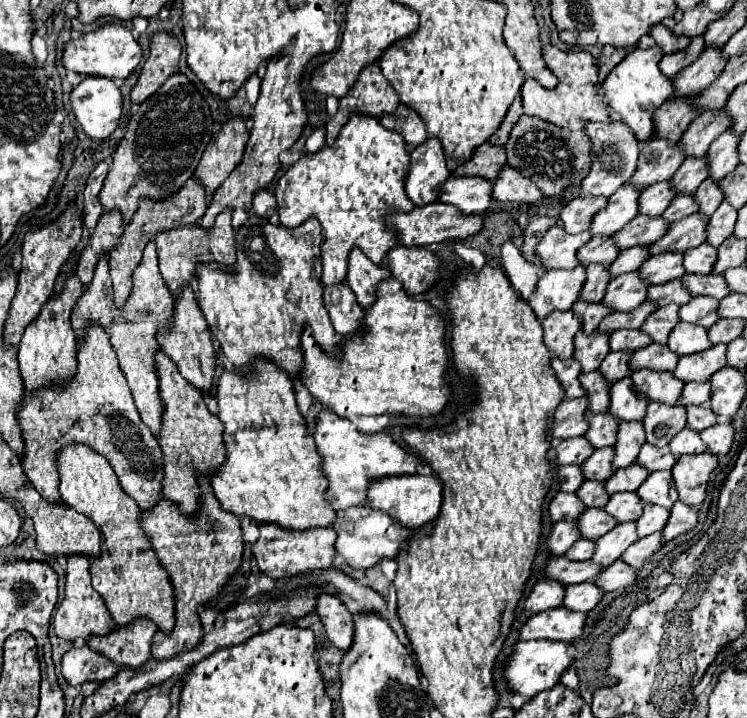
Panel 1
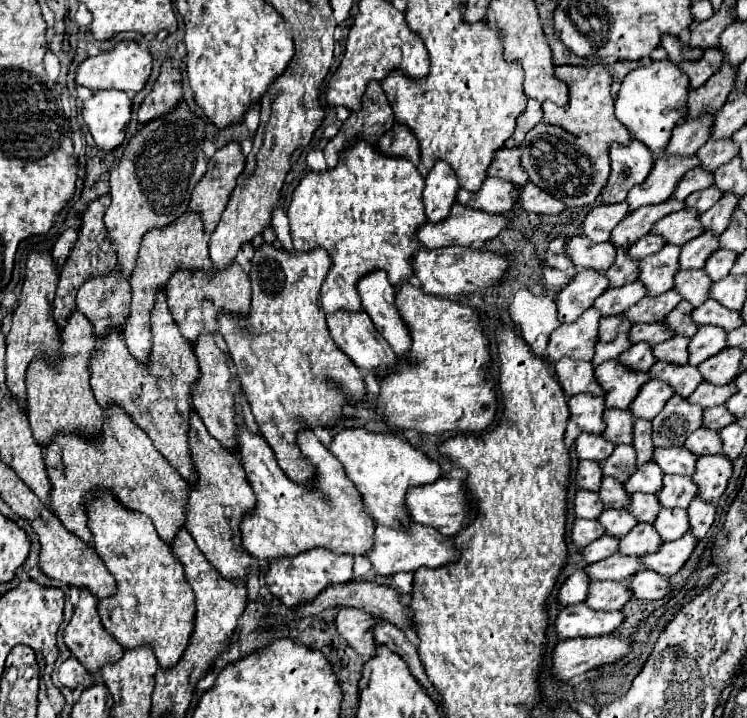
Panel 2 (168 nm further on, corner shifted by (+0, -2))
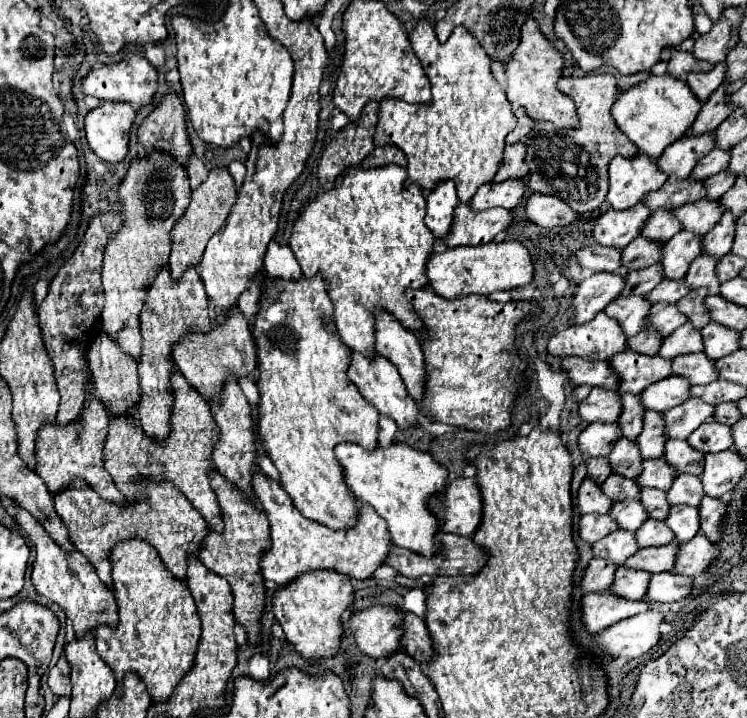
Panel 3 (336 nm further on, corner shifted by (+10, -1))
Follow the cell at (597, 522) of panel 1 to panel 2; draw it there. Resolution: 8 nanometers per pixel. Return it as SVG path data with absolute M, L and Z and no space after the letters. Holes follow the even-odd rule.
M615 508L605 510L599 516L599 522L607 530L609 536L617 536L617 538L625 536L631 528L635 528L635 524L639 524L635 520L635 516L631 516L631 512L627 512L625 508L621 508L621 510L615 510Z

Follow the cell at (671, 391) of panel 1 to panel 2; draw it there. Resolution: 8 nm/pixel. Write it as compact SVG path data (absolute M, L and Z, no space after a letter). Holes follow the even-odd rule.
M657 362L649 370L649 374L651 374L651 378L659 378L659 380L669 382L679 396L689 396L699 386L699 382L703 382L699 368L691 366L691 364L679 366L679 364Z

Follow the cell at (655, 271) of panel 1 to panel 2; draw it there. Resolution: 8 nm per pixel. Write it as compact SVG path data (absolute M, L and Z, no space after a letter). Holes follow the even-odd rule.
M705 232L699 238L683 244L681 250L681 258L679 258L679 268L687 270L687 268L703 268L703 264L707 262L707 256L711 256L711 252L719 250L719 236Z

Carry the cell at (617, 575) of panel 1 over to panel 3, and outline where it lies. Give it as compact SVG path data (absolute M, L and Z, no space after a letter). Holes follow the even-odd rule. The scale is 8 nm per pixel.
M671 571L653 573L647 589L647 601L651 603L671 603L687 597L691 591L691 579L675 575Z

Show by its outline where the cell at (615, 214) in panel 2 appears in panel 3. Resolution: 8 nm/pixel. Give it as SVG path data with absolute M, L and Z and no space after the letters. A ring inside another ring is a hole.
M633 205L623 211L609 209L605 211L593 225L593 239L599 245L609 245L609 247L625 247L637 237L637 231L641 229L641 223L651 215L647 207Z

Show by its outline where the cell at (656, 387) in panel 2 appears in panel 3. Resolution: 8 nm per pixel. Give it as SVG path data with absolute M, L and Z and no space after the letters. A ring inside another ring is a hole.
M671 375L643 389L639 397L641 397L641 405L645 407L645 411L665 411L691 397L689 381L679 379L677 375Z

